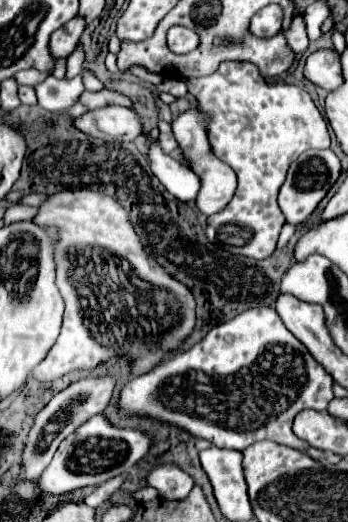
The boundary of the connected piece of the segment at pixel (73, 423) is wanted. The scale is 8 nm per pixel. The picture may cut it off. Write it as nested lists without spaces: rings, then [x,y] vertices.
[[[104,376],[104,378],[86,378],[80,382],[74,382],[66,390],[58,392],[34,418],[34,424],[26,438],[26,446],[20,456],[20,466],[22,466],[20,480],[36,482],[36,478],[42,474],[42,470],[50,464],[60,442],[66,436],[70,436],[78,426],[82,426],[90,416],[100,414],[106,408],[106,404],[110,402],[112,390],[114,390],[114,378]]]

